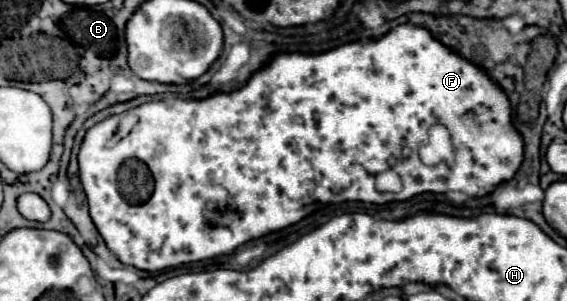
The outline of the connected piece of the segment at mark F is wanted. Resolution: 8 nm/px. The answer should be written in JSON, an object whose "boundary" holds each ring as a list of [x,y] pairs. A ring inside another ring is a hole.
{"boundary":[[[399,24],[379,38],[363,38],[363,40],[347,42],[347,44],[341,44],[341,46],[331,48],[321,54],[277,52],[259,70],[253,72],[253,76],[247,80],[245,86],[241,86],[237,90],[215,92],[213,96],[203,98],[203,100],[177,100],[173,104],[167,104],[163,100],[153,100],[153,102],[145,102],[121,116],[109,116],[87,130],[87,134],[81,142],[81,150],[77,154],[79,178],[81,178],[83,190],[87,194],[91,220],[95,222],[107,248],[123,264],[135,266],[137,270],[145,270],[145,272],[159,272],[165,268],[175,268],[185,262],[197,262],[197,260],[231,254],[237,246],[241,246],[249,240],[261,238],[265,234],[283,230],[283,228],[299,222],[301,218],[305,218],[305,206],[309,206],[311,202],[339,204],[339,202],[347,202],[347,200],[357,200],[357,202],[369,202],[369,204],[387,204],[387,202],[403,202],[403,200],[409,200],[423,192],[441,194],[447,190],[459,190],[467,196],[479,198],[479,196],[491,194],[499,184],[511,180],[515,176],[515,172],[521,168],[523,158],[525,158],[523,136],[513,126],[511,104],[509,104],[507,92],[487,72],[481,72],[481,68],[477,68],[477,64],[469,62],[459,52],[445,48],[445,44],[437,44],[437,40],[433,40],[433,36],[429,36],[429,32],[425,32],[425,28],[415,26],[415,24]],[[121,116],[137,116],[137,122],[127,136],[123,136],[121,140],[115,142],[115,126],[121,126]],[[435,122],[447,122],[447,130],[451,134],[451,142],[455,148],[453,168],[449,168],[445,162],[441,162],[437,166],[425,166],[417,156],[417,148],[421,144],[427,144],[429,124],[435,124]],[[403,144],[413,148],[411,156],[405,160],[401,158]],[[389,168],[395,170],[403,180],[403,190],[399,194],[375,190],[375,176]],[[227,210],[235,210],[239,216],[233,216],[233,220],[229,220],[231,216],[225,216]]]}

